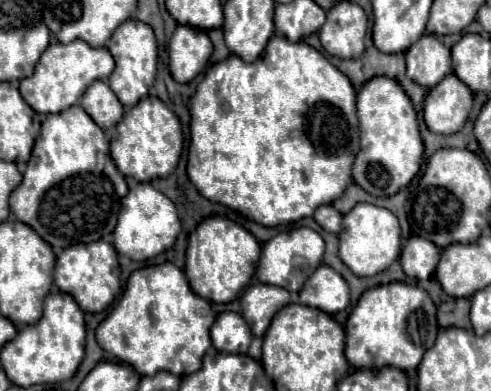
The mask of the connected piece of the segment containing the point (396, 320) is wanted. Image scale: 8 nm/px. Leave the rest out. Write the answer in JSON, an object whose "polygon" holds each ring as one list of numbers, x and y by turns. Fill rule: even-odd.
{"polygon":[[390,282,386,286,376,286,366,290,356,308,352,310,348,322,346,322,346,358,348,362,358,370,382,370,386,366,398,368,398,370,414,370,422,354,434,346,438,334,438,322,436,322,436,306,430,300,430,296,418,288,404,282]]}

